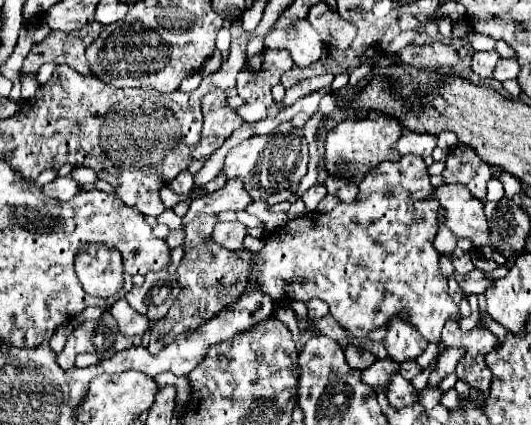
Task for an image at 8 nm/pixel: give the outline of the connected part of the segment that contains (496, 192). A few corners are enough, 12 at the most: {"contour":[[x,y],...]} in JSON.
{"contour":[[495,177],[487,183],[486,200],[499,202],[504,197],[502,183]]}

